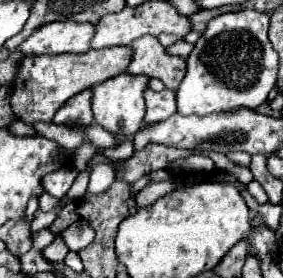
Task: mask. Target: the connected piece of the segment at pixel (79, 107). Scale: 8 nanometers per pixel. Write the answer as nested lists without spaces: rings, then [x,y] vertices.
[[[86,89],[78,95],[74,95],[74,99],[68,99],[60,111],[54,115],[54,123],[62,125],[68,119],[78,119],[86,125],[92,123],[92,109],[90,109],[90,101],[92,101],[92,89]]]

